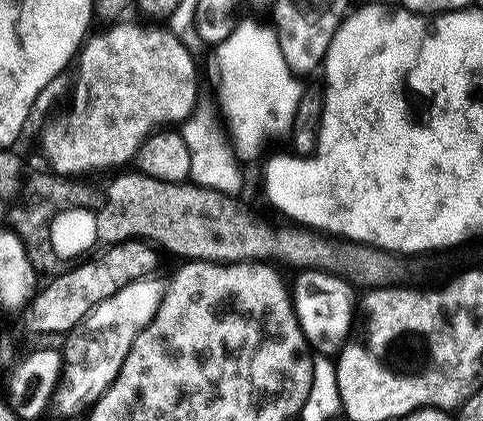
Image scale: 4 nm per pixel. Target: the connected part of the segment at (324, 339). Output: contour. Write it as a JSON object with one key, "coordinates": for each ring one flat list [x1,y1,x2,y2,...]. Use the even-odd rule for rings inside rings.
{"coordinates":[[305,269,291,283,291,298,305,342,318,356,336,357,355,326,355,295,340,274,320,269]]}

